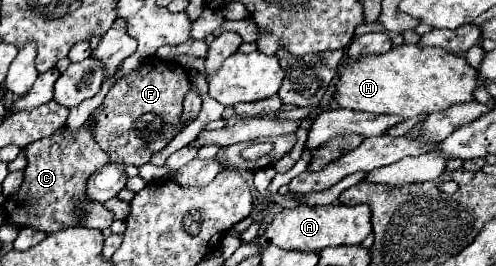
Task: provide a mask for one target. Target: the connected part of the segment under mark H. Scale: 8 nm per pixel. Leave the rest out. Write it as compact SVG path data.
M402 44L386 54L368 54L362 58L346 56L338 64L336 102L340 108L372 112L372 114L396 114L404 120L434 114L446 110L446 106L474 100L472 92L478 86L476 70L466 58L450 54L436 46Z

